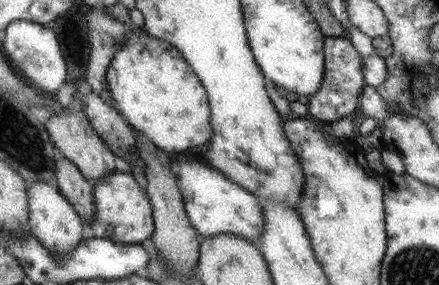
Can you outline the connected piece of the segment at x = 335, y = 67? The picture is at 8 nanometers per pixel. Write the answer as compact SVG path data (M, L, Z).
M328 37L324 40L324 80L319 90L308 96L308 113L312 120L333 123L340 118L349 117L357 108L357 96L362 91L364 76L362 73L362 56L347 37Z

